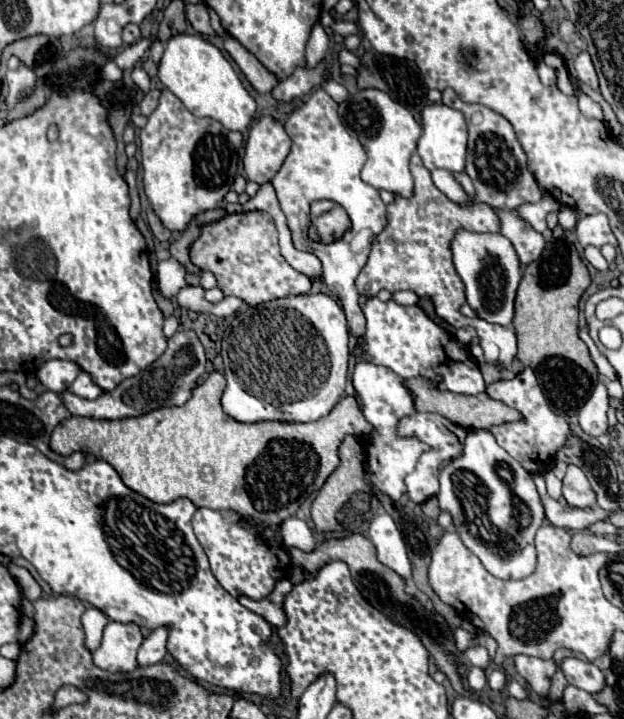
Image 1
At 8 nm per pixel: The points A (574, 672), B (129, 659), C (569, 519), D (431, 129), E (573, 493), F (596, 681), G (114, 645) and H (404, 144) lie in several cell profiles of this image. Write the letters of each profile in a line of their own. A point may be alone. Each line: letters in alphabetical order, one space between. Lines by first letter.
A F
B G
C
D
E
H

